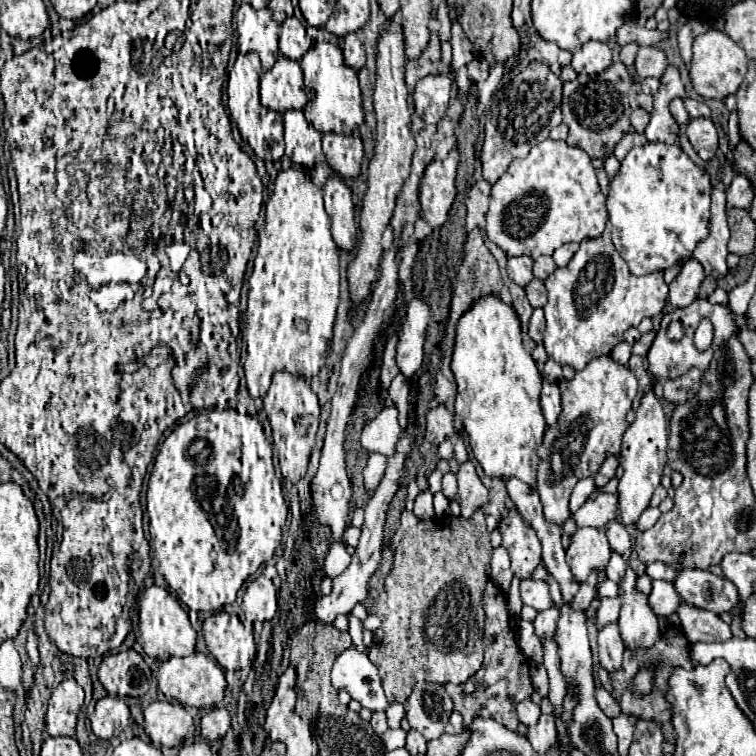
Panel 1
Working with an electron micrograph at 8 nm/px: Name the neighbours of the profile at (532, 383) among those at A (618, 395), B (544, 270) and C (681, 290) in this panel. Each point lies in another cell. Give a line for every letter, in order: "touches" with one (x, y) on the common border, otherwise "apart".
A: touches (538, 456)
B: apart
C: apart

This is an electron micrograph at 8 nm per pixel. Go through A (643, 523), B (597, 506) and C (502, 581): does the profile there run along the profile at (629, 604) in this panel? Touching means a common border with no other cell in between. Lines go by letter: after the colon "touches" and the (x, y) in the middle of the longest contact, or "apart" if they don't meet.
A: apart
B: apart
C: apart

